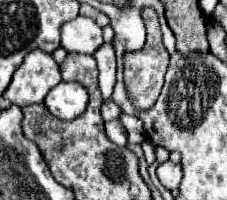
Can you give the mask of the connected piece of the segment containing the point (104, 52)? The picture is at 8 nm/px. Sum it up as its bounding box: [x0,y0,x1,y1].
[94,44,116,99]

